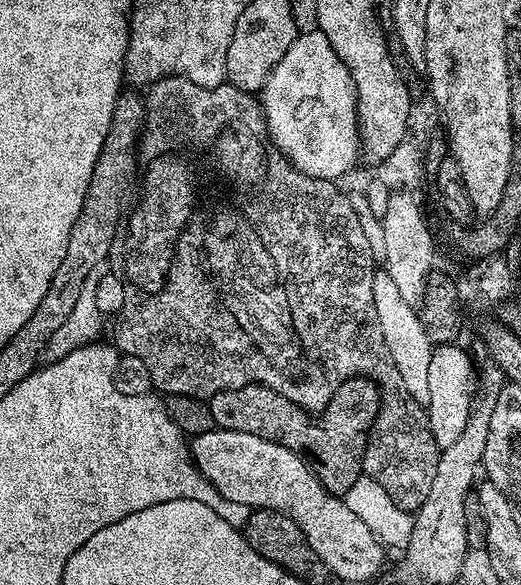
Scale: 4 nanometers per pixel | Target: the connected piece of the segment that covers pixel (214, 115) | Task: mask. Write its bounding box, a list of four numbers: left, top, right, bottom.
[114,76,441,513]

